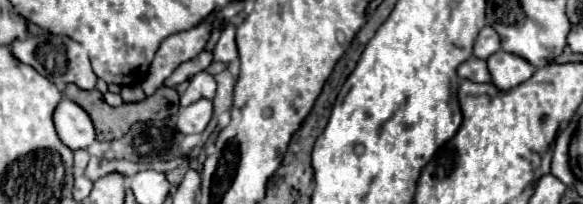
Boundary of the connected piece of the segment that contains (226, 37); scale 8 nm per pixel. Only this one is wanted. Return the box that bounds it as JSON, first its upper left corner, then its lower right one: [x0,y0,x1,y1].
[213,23,237,63]

